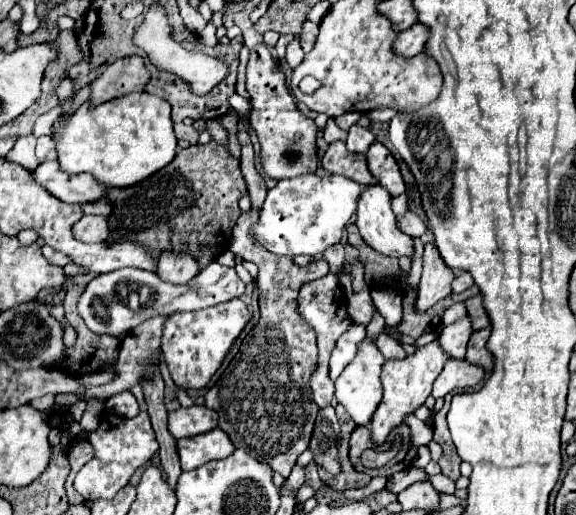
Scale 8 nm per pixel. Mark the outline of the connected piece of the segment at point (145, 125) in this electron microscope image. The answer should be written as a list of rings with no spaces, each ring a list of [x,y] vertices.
[[[131,93],[89,109],[83,103],[71,117],[63,115],[55,125],[59,165],[69,173],[91,173],[107,187],[131,187],[173,161],[177,139],[173,133],[171,105],[149,93]]]

